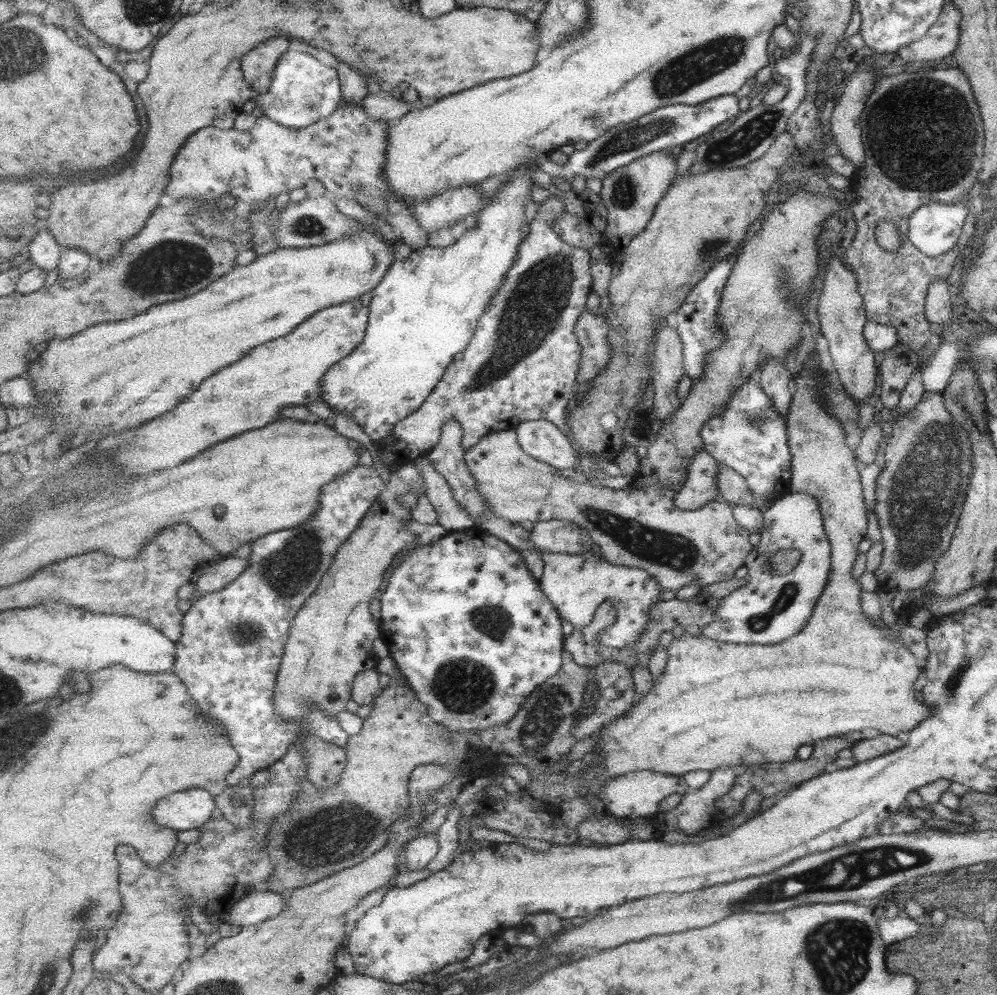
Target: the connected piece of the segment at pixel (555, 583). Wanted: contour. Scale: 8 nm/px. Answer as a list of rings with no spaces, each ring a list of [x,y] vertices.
[[[592,551],[583,554],[539,553],[544,560],[544,575],[540,579],[542,589],[554,602],[559,614],[574,628],[587,626],[594,619],[599,606],[609,601],[617,609],[617,620],[613,626],[600,632],[600,641],[604,646],[627,648],[646,632],[646,626],[650,624],[651,607],[661,601],[663,592],[661,583],[652,574],[640,568],[613,564],[601,551],[599,554]]]

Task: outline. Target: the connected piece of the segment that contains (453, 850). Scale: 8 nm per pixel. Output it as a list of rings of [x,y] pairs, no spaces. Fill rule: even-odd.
[[[454,806],[448,814],[447,820],[439,829],[440,849],[437,856],[427,866],[432,873],[447,868],[454,861],[458,850],[460,850],[457,824],[459,824],[459,818],[461,818],[461,812],[463,812],[462,807]]]

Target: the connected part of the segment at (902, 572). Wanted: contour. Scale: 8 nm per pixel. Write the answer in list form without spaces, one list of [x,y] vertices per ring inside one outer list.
[[[927,391],[907,415],[897,418],[885,442],[885,464],[875,480],[873,507],[883,549],[880,564],[872,573],[879,590],[925,588],[935,561],[950,545],[965,500],[971,443],[943,407],[941,393]]]

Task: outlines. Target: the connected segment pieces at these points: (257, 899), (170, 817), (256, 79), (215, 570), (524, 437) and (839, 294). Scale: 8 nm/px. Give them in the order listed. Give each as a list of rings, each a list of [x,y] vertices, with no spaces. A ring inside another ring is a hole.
[[[267,886],[248,891],[243,899],[224,916],[223,925],[242,929],[246,926],[263,923],[283,913],[286,894],[277,894]]]
[[[195,788],[161,798],[152,815],[160,831],[176,833],[202,827],[211,820],[215,808],[216,797],[204,788]]]
[[[275,36],[251,50],[242,59],[242,71],[246,81],[259,94],[266,93],[275,76],[275,66],[281,56],[289,50],[289,40],[285,36]]]
[[[234,556],[220,558],[201,571],[198,581],[194,583],[196,589],[193,595],[194,600],[207,592],[217,592],[217,590],[225,588],[230,582],[239,578],[249,565],[248,559]]]
[[[547,420],[524,421],[515,429],[522,449],[531,457],[547,462],[555,469],[575,469],[578,452],[570,438]]]
[[[836,258],[829,259],[825,267],[816,313],[819,320],[818,335],[825,337],[833,370],[837,374],[837,382],[851,399],[859,404],[874,389],[874,381],[878,369],[873,365],[873,353],[865,344],[862,335],[863,325],[867,322],[861,295],[856,290],[855,275],[845,269]]]

